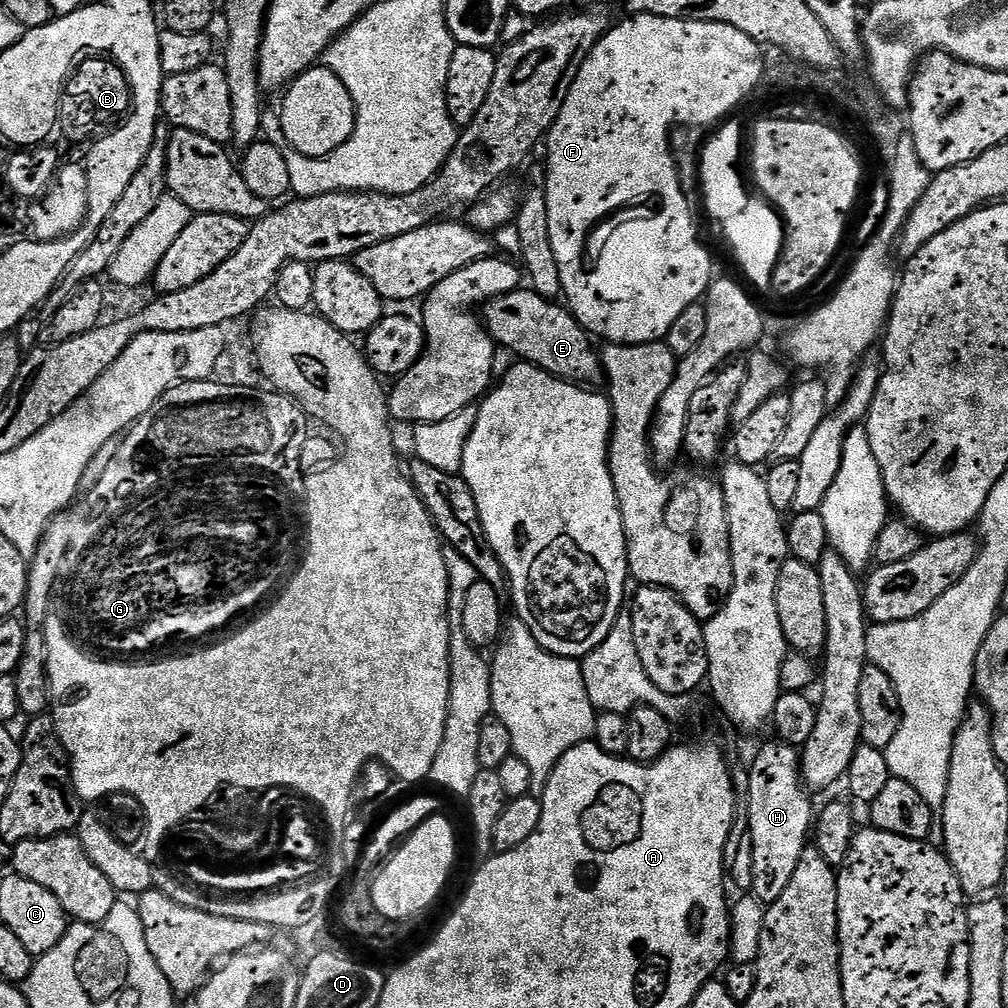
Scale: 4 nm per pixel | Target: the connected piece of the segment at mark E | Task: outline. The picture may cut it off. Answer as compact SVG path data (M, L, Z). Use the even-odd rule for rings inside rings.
M531 290L508 292L505 296L497 296L483 309L482 323L487 328L488 335L499 347L510 349L513 357L535 364L542 371L549 372L551 376L571 380L581 386L596 386L599 385L596 384L599 380L605 379L606 369L602 363L601 353L592 349L593 337L576 321L575 315L563 303L548 300Z

